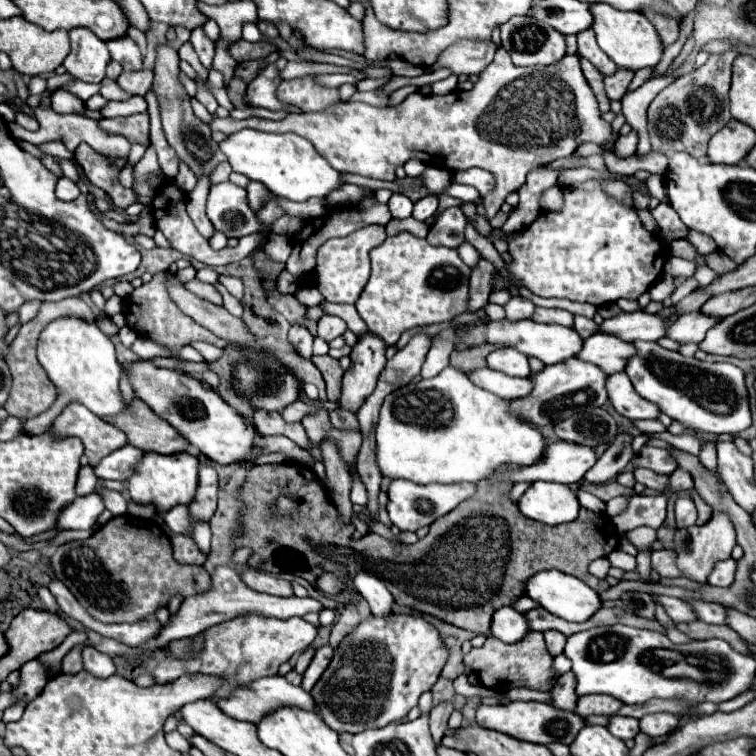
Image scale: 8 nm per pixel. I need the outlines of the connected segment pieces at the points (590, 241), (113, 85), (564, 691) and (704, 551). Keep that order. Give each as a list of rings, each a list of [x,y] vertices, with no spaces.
[[[597,180],[575,184],[557,182],[557,186],[563,190],[563,206],[555,212],[541,212],[533,220],[533,224],[509,236],[507,246],[513,260],[505,264],[507,274],[499,274],[505,282],[503,288],[511,288],[511,284],[517,282],[535,296],[569,298],[575,302],[589,302],[595,306],[613,304],[619,298],[637,300],[663,274],[667,256],[665,244],[661,242],[659,248],[657,236],[643,228],[635,208],[629,208],[611,194],[607,194]]]
[[[103,78],[99,94],[101,94],[103,98],[107,98],[107,100],[127,100],[127,98],[131,96],[131,94],[127,94],[125,90],[119,90],[117,82],[111,82],[109,78]]]
[[[573,672],[563,674],[563,676],[555,682],[555,686],[553,686],[553,690],[551,690],[551,694],[553,694],[553,704],[555,704],[557,708],[563,708],[563,710],[573,710],[575,704],[577,704],[575,686],[577,686],[575,674],[573,674]]]
[[[713,514],[711,522],[703,524],[703,526],[689,526],[689,528],[677,528],[675,530],[675,554],[677,554],[677,568],[681,570],[681,574],[693,582],[707,582],[711,570],[715,568],[717,562],[731,558],[731,550],[735,548],[735,528],[731,522],[727,522],[727,518],[723,518],[721,514]]]

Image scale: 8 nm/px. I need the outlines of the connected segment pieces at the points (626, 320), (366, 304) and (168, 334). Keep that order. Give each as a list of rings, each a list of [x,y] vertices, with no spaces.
[[[637,310],[631,314],[617,314],[599,326],[601,332],[619,336],[625,342],[635,342],[635,340],[655,342],[667,334],[667,328],[669,328],[667,316],[647,314],[643,310]]]
[[[399,234],[387,238],[383,246],[371,250],[371,278],[357,300],[357,312],[365,320],[367,328],[385,340],[387,346],[393,346],[409,328],[425,326],[425,324],[441,324],[451,322],[459,314],[467,310],[467,294],[469,294],[469,274],[471,268],[459,258],[457,250],[431,246],[427,240],[415,238],[411,234]]]
[[[159,272],[153,276],[151,282],[143,284],[141,288],[135,288],[133,294],[129,298],[125,298],[125,318],[129,322],[131,328],[135,328],[137,334],[145,336],[145,338],[151,338],[171,350],[179,350],[181,346],[193,342],[193,340],[201,340],[201,342],[209,342],[213,346],[219,346],[219,348],[225,348],[227,346],[227,340],[215,336],[213,332],[209,332],[207,328],[199,326],[195,320],[187,318],[183,312],[177,310],[177,306],[171,302],[169,294],[167,294],[167,286],[163,282],[165,274]]]

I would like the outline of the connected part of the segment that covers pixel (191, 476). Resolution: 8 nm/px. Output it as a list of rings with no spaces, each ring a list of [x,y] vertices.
[[[147,452],[145,458],[141,458],[139,466],[135,466],[135,474],[127,482],[127,490],[135,502],[155,504],[157,510],[163,514],[177,504],[191,502],[199,482],[197,474],[199,474],[199,460],[189,452],[177,452],[169,456]]]

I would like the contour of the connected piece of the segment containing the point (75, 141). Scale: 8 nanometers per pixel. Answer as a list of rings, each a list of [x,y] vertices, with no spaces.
[[[35,106],[33,112],[35,112],[35,118],[39,120],[40,129],[38,129],[38,131],[25,129],[25,134],[23,134],[23,140],[25,142],[43,144],[51,142],[51,140],[61,140],[71,152],[73,152],[81,142],[87,142],[87,144],[89,144],[95,152],[99,152],[99,154],[123,154],[123,156],[129,154],[131,144],[127,142],[127,138],[107,138],[107,134],[103,134],[103,130],[97,128],[97,120],[85,118],[85,116],[81,116],[81,114],[57,114],[57,112],[55,112],[53,108],[49,108],[49,106]]]

